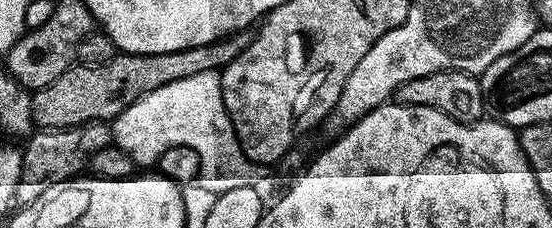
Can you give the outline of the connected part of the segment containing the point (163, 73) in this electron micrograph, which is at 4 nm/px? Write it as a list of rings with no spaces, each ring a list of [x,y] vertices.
[[[235,33],[207,45],[195,45],[162,55],[118,53],[111,62],[103,65],[103,69],[74,65],[51,81],[51,85],[38,87],[32,92],[34,124],[41,129],[56,129],[111,121],[139,96],[151,93],[171,81],[183,81],[183,77],[195,77],[195,73],[220,72],[243,51],[248,40],[246,34]]]

